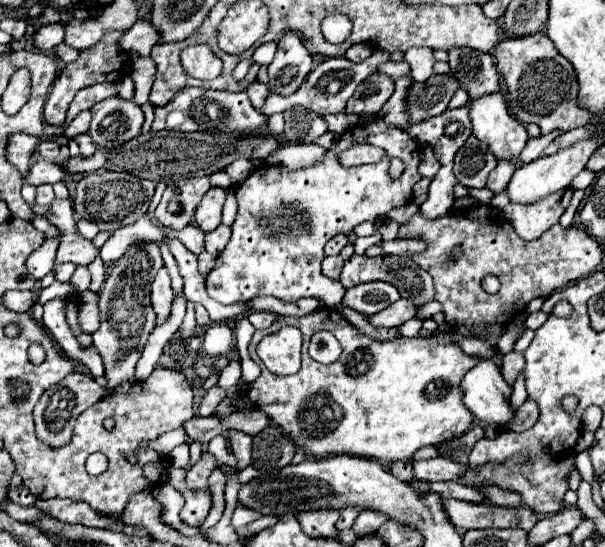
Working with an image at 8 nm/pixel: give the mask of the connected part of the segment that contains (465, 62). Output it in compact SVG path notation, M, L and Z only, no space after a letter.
M455 48L449 50L449 66L461 86L467 88L469 98L499 90L499 76L491 54L471 48Z

